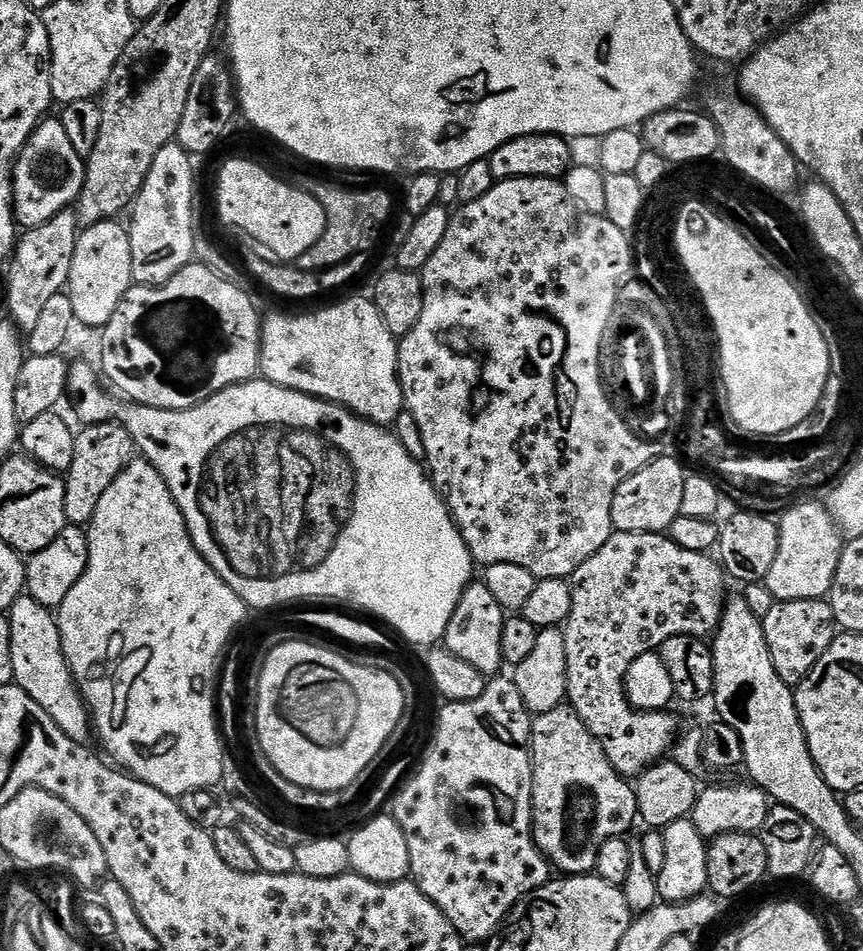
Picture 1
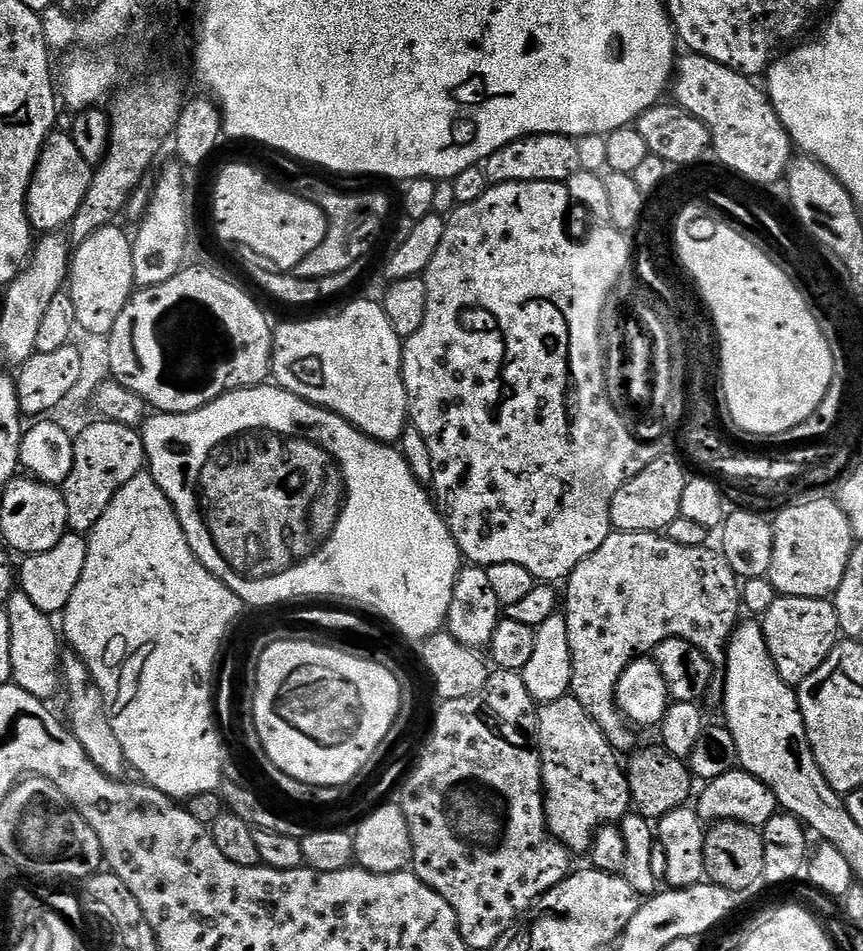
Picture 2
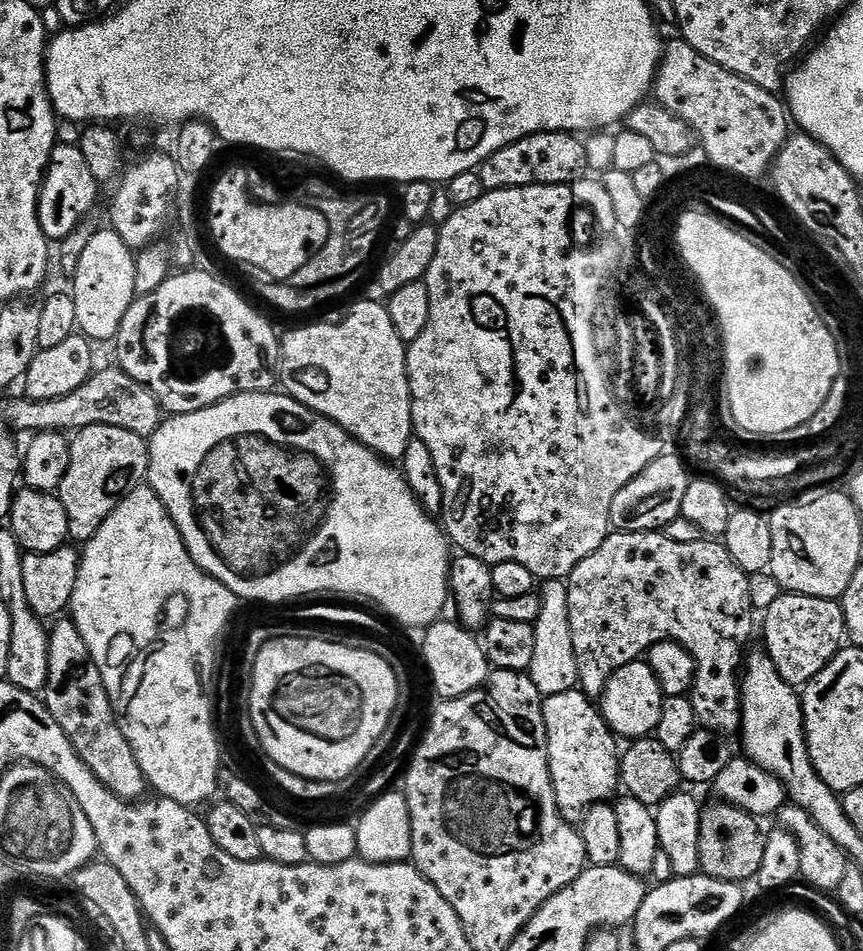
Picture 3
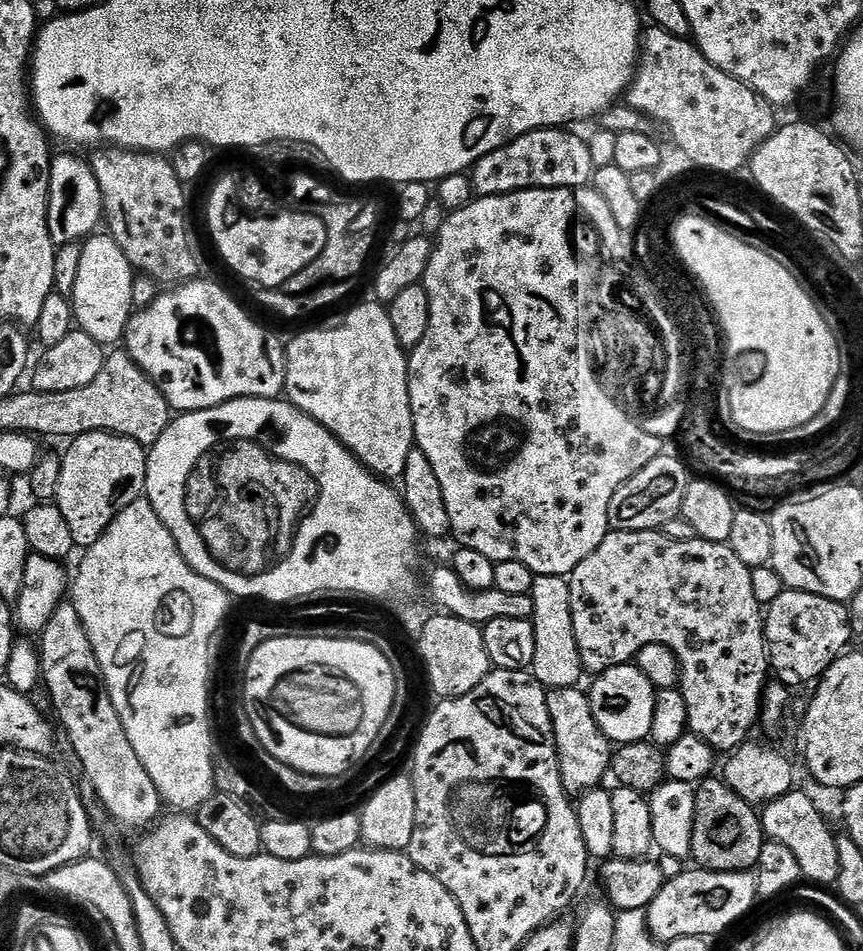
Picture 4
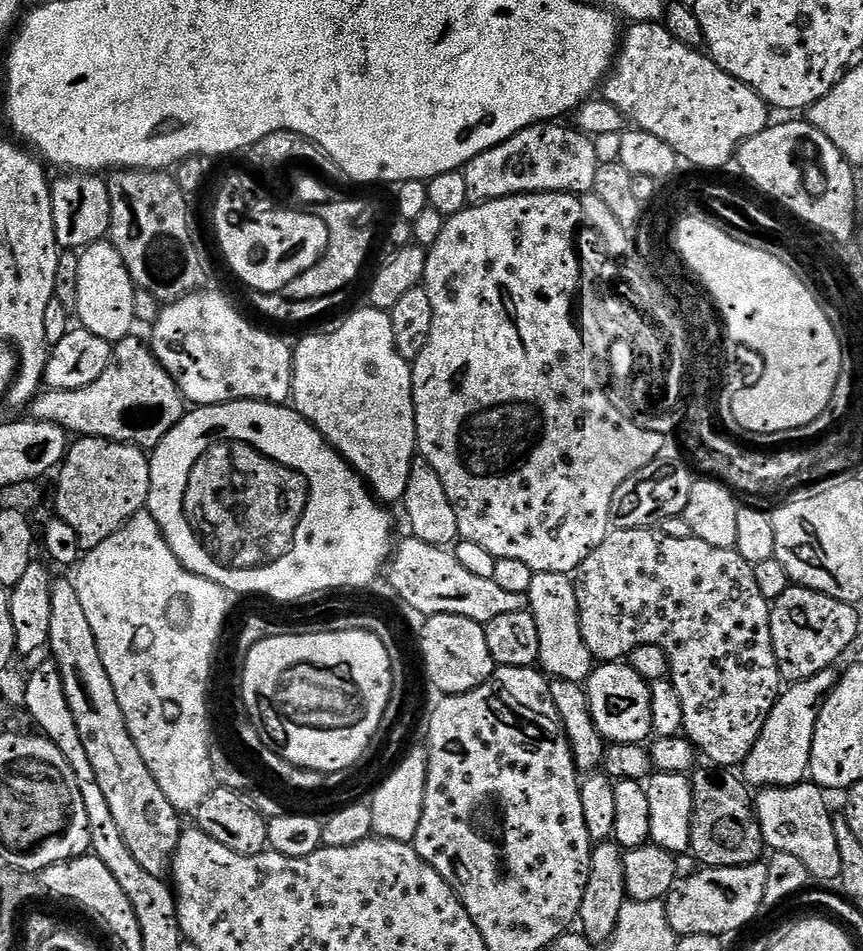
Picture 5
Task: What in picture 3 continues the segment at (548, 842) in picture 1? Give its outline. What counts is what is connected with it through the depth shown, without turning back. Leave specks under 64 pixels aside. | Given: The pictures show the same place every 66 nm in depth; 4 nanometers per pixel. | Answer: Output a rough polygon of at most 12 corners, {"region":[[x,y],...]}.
{"region":[[579,687],[545,696],[556,805],[576,822],[621,787],[618,740]]}

